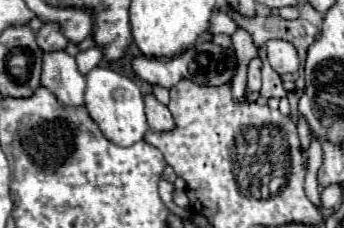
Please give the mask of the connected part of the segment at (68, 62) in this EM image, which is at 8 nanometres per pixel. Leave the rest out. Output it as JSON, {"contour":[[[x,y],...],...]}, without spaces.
{"contour":[[[64,49],[44,53],[42,85],[48,87],[64,105],[84,103],[86,77],[78,71],[76,59]]]}

